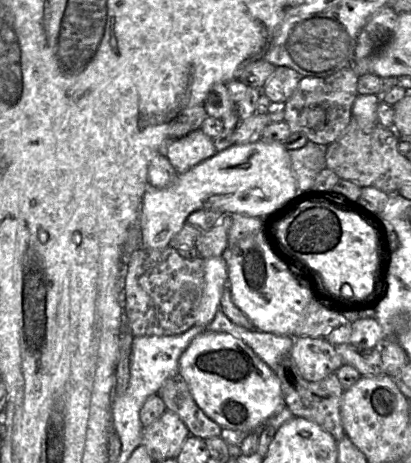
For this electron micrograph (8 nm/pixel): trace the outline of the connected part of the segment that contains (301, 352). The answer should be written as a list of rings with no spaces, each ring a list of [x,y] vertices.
[[[294,338],[291,357],[300,373],[308,382],[318,382],[343,365],[335,346],[325,338]]]

